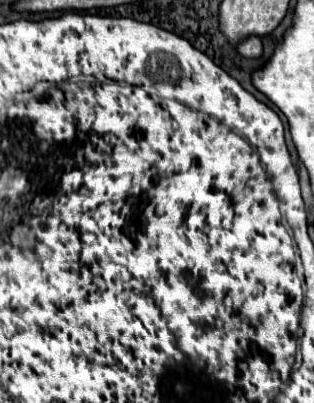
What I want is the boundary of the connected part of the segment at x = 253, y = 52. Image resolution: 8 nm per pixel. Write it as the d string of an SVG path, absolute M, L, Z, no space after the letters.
M250 37L237 47L238 53L248 59L258 59L262 57L262 41L258 37Z

